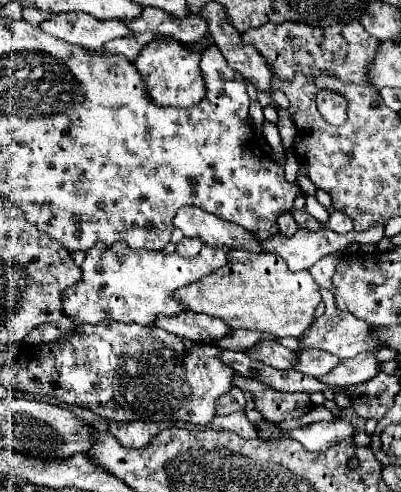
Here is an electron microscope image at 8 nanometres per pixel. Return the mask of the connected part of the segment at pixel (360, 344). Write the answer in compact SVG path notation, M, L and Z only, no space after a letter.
M320 288L320 294L324 305L326 305L326 311L324 315L320 315L316 319L316 323L300 337L300 347L302 349L322 349L322 351L328 351L332 355L338 355L340 359L350 359L358 353L364 353L364 351L370 351L370 349L380 349L378 341L374 341L370 337L370 325L364 323L364 321L358 321L352 313L346 313L346 311L340 311L338 305L336 305L336 299L332 295L332 291L328 289Z

